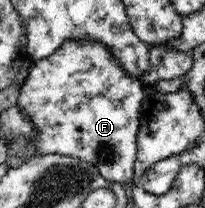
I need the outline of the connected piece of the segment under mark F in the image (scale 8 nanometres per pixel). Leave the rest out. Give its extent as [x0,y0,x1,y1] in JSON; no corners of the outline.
[18,40,145,185]

